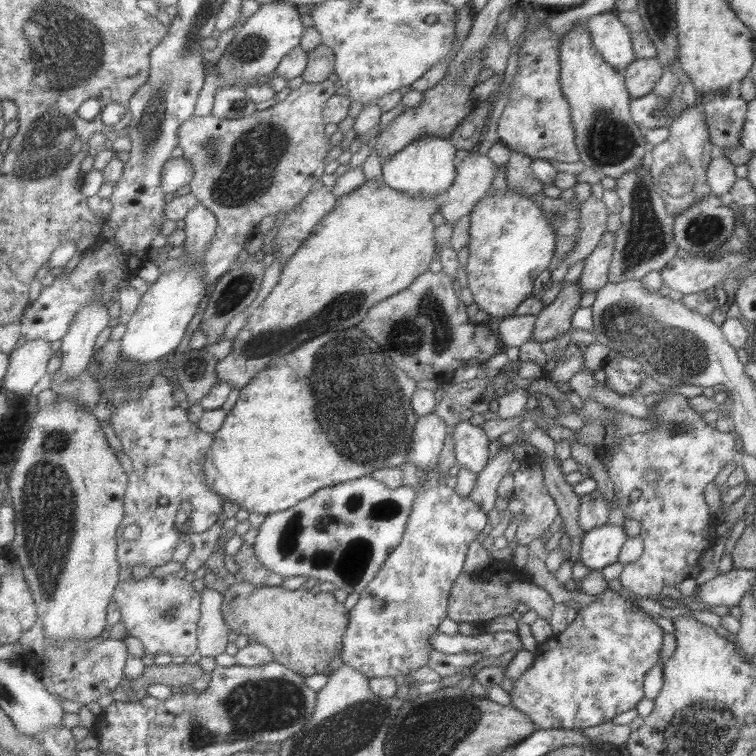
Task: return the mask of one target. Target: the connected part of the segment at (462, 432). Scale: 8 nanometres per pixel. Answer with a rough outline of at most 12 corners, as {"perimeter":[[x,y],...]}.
{"perimeter":[[469,421],[455,426],[458,464],[473,474],[488,464],[489,438]]}

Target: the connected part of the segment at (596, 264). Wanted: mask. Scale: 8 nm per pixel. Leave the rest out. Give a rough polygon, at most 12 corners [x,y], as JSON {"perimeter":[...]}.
{"perimeter":[[605,231],[585,257],[578,278],[581,294],[608,281],[615,234]]}

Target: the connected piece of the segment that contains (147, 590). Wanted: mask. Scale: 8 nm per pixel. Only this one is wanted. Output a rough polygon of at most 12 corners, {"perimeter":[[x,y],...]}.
{"perimeter":[[176,574],[114,595],[145,655],[199,652],[202,594]]}

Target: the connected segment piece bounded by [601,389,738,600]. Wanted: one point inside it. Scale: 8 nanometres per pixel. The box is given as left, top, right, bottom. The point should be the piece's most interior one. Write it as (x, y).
(676, 527)

